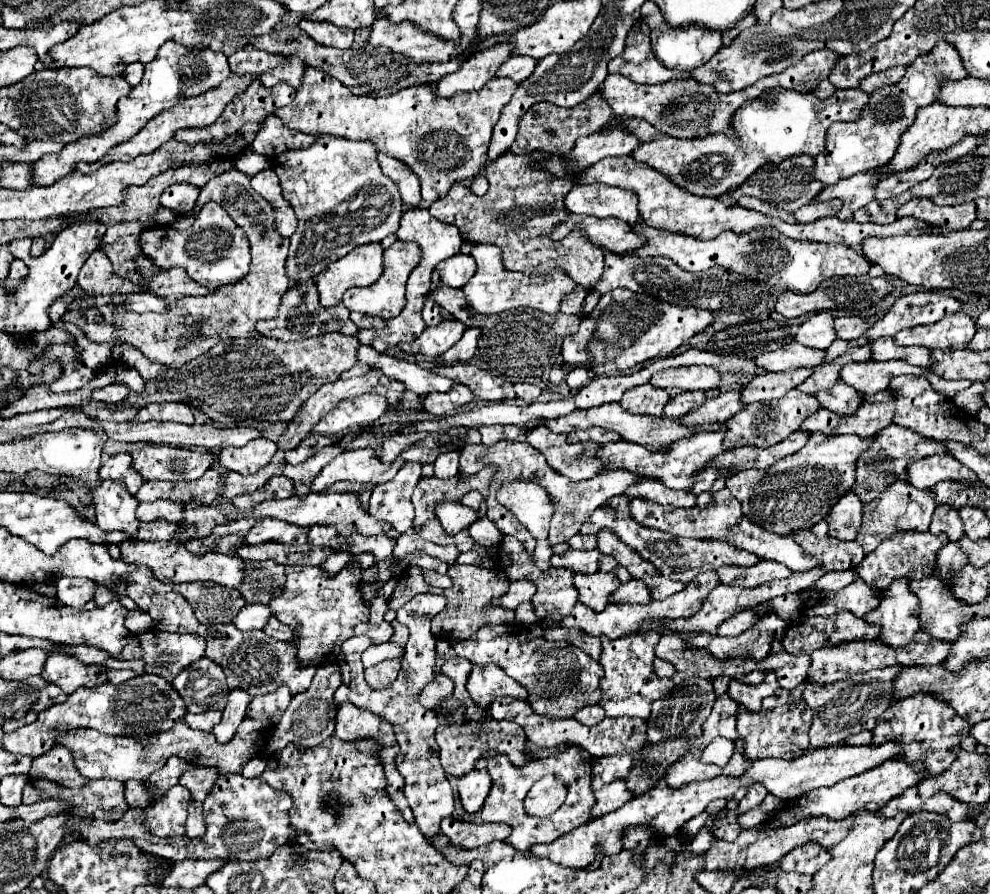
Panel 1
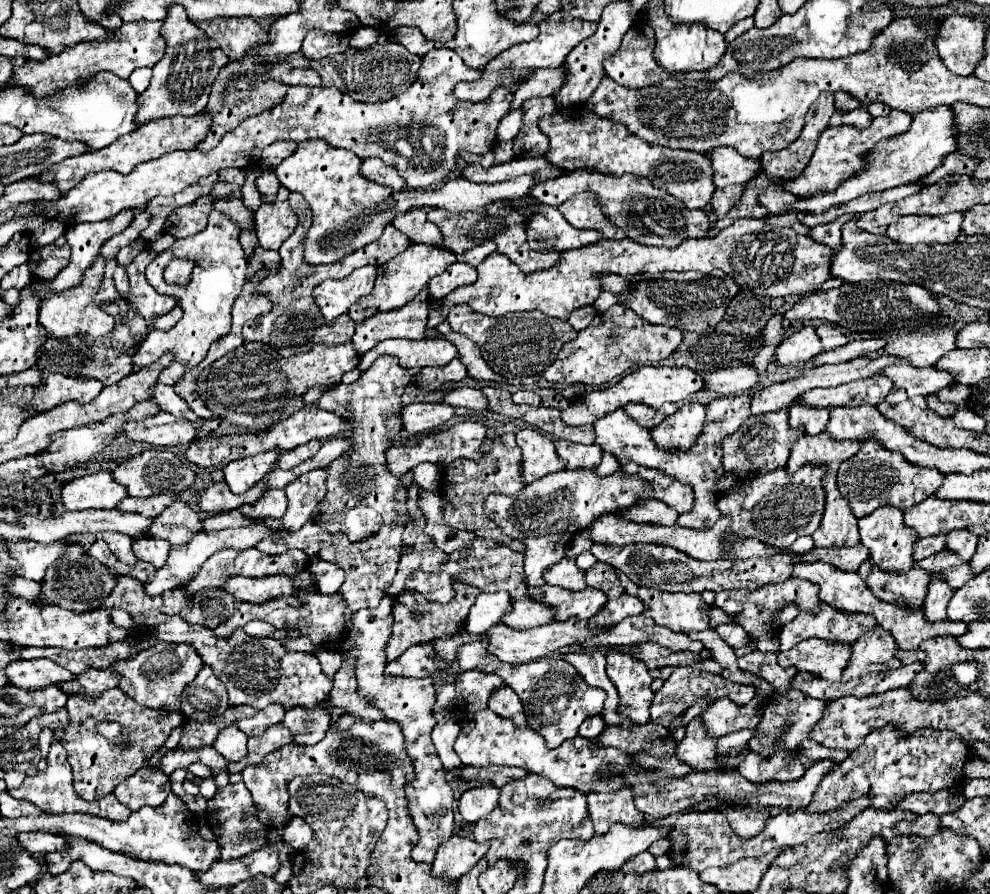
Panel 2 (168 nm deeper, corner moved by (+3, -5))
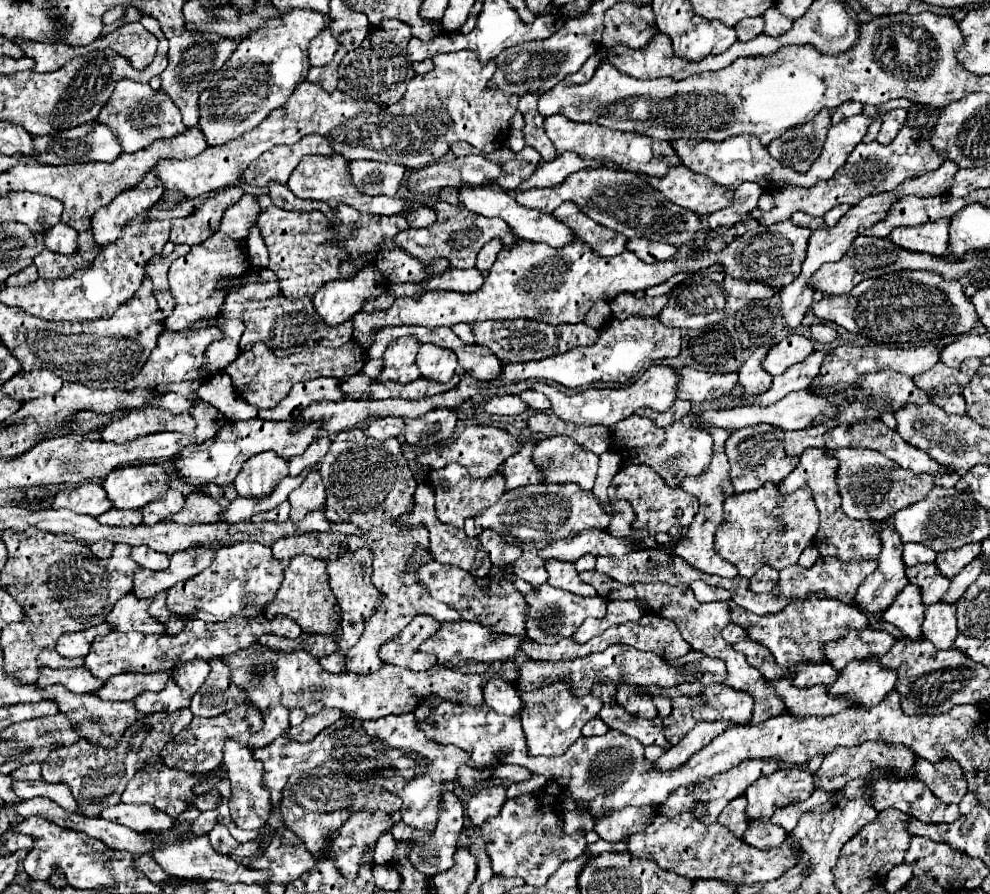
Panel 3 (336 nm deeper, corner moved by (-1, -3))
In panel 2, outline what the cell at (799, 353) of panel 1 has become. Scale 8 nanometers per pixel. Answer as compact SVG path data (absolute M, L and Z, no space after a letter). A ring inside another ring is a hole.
M749 366L705 372L701 374L701 378L703 378L703 390L717 392L719 396L737 396L759 382L757 372L753 372L753 368Z

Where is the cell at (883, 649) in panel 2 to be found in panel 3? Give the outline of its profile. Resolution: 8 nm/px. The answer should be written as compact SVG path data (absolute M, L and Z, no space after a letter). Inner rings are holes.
M849 662L845 670L841 670L839 680L829 686L829 694L855 696L855 702L861 706L879 704L889 690L895 688L893 670L885 670L881 662Z

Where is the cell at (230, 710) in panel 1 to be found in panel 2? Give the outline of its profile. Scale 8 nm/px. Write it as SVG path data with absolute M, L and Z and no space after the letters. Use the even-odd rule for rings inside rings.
M229 726L219 732L213 748L229 762L239 762L241 758L247 756L247 736L239 732L237 726Z

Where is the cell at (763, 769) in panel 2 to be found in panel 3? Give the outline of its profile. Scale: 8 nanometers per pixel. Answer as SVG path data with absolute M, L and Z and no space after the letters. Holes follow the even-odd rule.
M791 768L777 770L769 776L761 776L749 790L747 798L747 818L771 818L775 808L781 808L791 802L807 800L813 790L813 776L807 770Z

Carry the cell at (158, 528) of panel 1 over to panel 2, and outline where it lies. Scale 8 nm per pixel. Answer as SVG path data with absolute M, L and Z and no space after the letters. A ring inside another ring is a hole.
M139 538L139 540L133 542L133 552L135 552L137 560L149 562L159 570L167 562L169 542L167 540L157 540L157 538Z

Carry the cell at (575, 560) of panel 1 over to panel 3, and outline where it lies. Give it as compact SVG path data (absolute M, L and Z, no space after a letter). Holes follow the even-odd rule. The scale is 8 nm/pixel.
M547 560L547 572L549 572L549 584L579 596L595 596L595 588L581 582L575 564L571 562L557 562L557 560Z

